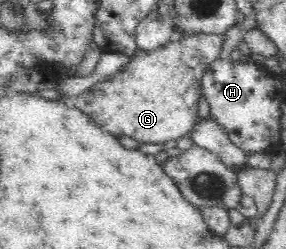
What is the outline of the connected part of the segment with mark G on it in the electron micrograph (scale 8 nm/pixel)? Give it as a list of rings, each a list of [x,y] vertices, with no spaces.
[[[200,33],[171,38],[169,43],[153,51],[138,50],[116,74],[95,82],[87,91],[76,96],[74,108],[86,113],[91,121],[116,138],[132,137],[140,143],[164,144],[165,141],[177,141],[181,137],[190,136],[197,121],[202,75],[209,64],[219,59],[223,43],[223,34]]]

